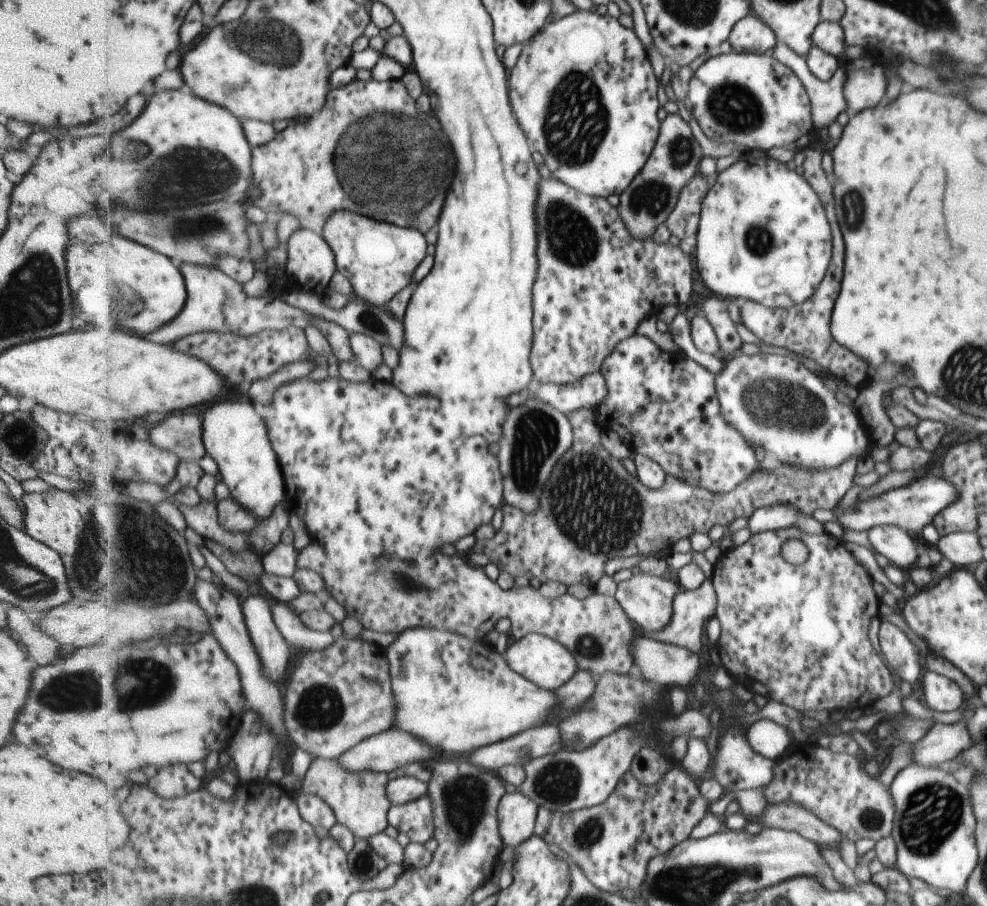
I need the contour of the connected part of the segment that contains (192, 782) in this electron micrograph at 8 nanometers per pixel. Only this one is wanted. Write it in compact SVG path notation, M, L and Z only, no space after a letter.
M185 763L161 767L154 777L147 780L147 785L165 798L183 796L204 783L205 779L197 778Z

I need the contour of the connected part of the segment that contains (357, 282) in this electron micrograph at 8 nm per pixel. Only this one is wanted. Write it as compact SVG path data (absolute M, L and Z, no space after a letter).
M350 210L334 212L331 220L324 222L322 235L335 253L337 270L351 281L353 297L361 298L372 305L386 308L387 302L399 290L403 290L409 281L414 282L413 272L427 256L427 240L423 233L415 227L400 227L397 223L378 221L375 217L363 215Z

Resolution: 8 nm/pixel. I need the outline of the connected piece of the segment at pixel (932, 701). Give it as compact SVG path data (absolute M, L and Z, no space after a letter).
M926 671L922 679L923 700L932 712L949 712L960 709L965 704L965 695L957 684L943 675Z

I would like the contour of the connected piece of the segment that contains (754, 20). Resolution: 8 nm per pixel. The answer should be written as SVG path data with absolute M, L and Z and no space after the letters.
M751 13L742 18L732 30L731 50L738 53L767 53L775 46L773 32L757 14Z

